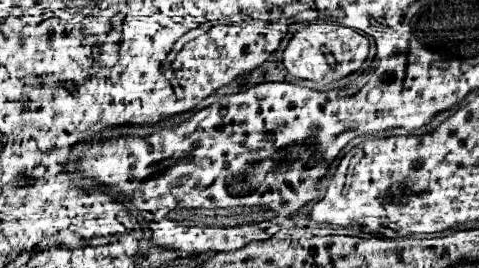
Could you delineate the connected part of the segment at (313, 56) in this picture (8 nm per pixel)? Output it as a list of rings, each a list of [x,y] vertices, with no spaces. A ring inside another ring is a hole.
[[[308,23],[300,27],[288,41],[282,53],[282,63],[288,69],[288,73],[298,79],[312,79],[328,85],[360,69],[366,57],[368,57],[368,39],[362,33],[356,33],[336,23]]]

